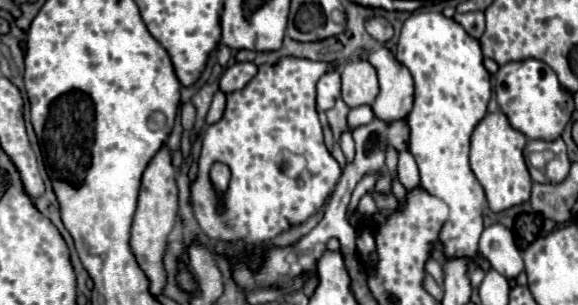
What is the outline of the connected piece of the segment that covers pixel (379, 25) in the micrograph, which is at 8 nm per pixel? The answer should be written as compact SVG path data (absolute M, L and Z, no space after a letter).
M370 18L366 22L366 30L378 42L388 42L394 36L394 28L392 28L392 24L386 18Z

